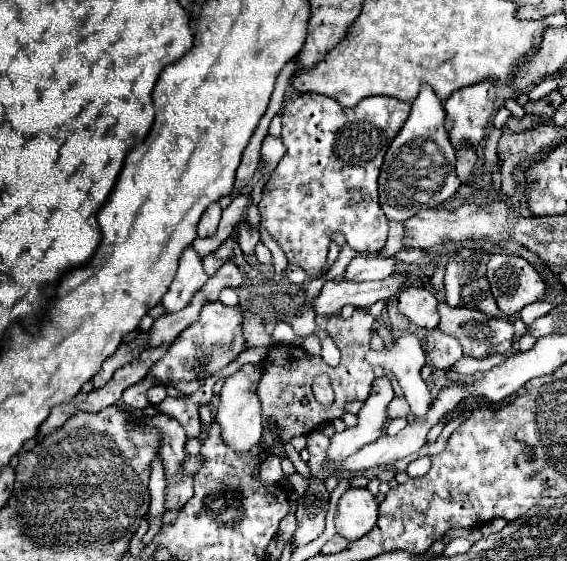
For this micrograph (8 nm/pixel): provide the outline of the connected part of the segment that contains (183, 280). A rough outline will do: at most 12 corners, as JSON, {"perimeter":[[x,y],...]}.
{"perimeter":[[187,247],[163,297],[167,311],[181,311],[203,287],[201,257]]}

